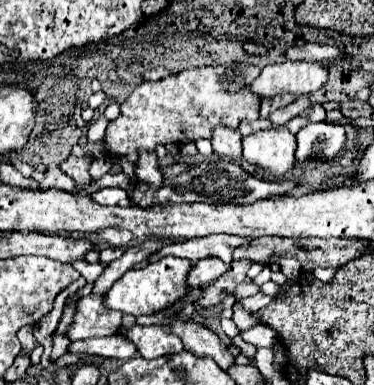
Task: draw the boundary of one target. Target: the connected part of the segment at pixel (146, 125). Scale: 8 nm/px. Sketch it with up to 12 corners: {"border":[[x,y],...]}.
{"border":[[256,65],[144,81],[108,123],[108,155],[210,139],[258,119]]}

